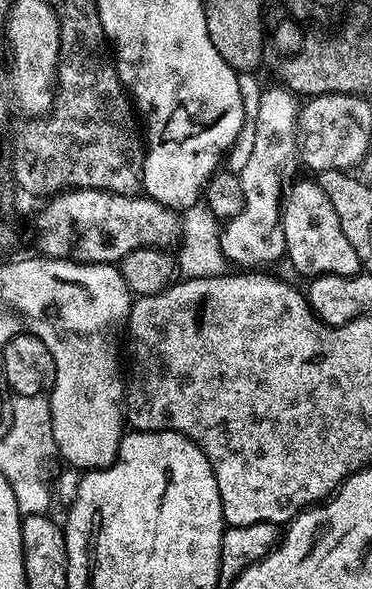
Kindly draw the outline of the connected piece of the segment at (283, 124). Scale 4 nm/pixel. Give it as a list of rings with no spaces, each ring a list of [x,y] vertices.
[[[281,84],[262,89],[259,100],[259,116],[256,121],[255,144],[251,156],[239,169],[243,184],[243,212],[228,219],[221,232],[222,250],[232,262],[239,262],[245,268],[255,268],[257,264],[273,262],[284,257],[286,240],[281,227],[283,186],[281,177],[285,165],[298,153],[297,115],[299,98]]]

